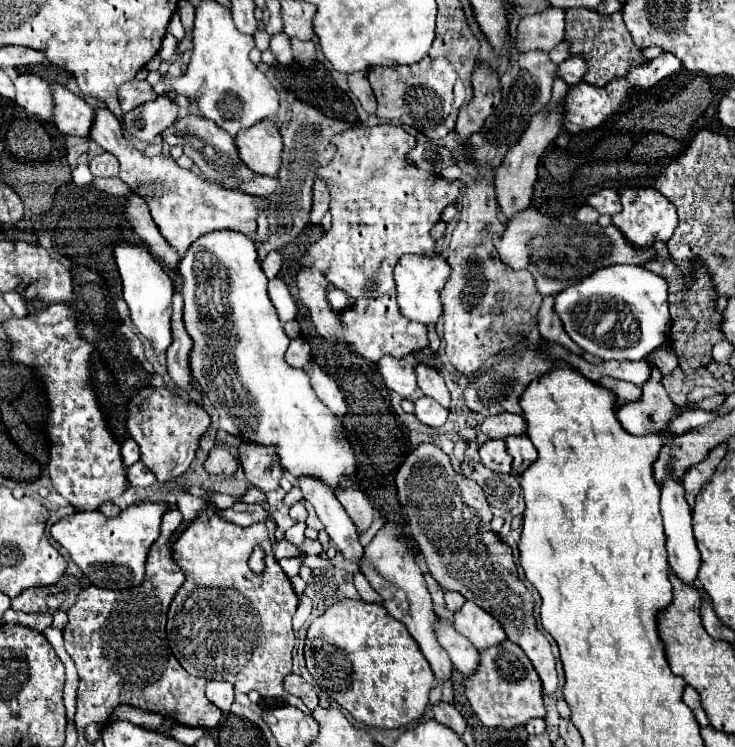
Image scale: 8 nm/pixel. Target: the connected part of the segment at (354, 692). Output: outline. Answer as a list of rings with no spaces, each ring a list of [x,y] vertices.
[[[342,599],[328,607],[308,627],[304,657],[314,681],[368,727],[406,727],[426,711],[434,673],[406,627],[378,603]]]

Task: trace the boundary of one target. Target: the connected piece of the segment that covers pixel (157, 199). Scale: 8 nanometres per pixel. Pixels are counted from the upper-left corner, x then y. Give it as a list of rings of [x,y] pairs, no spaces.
[[[96,109],[92,139],[120,161],[120,179],[148,203],[154,223],[158,225],[162,237],[178,251],[180,259],[200,235],[212,231],[230,229],[254,237],[256,215],[266,213],[268,209],[266,197],[260,199],[248,193],[240,193],[238,189],[226,189],[212,181],[206,181],[204,177],[178,167],[170,157],[158,155],[154,159],[146,159],[146,155],[138,151],[128,137],[124,137],[122,123],[108,109]]]

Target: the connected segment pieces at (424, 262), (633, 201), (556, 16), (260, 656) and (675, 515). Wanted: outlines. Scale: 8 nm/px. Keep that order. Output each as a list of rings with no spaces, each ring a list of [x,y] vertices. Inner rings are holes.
[[[434,253],[434,255],[404,255],[394,269],[398,305],[404,313],[404,317],[408,317],[412,321],[420,321],[424,325],[436,323],[438,317],[442,315],[440,291],[444,289],[448,275],[450,275],[450,265],[438,253]]]
[[[622,189],[618,191],[622,199],[622,211],[612,217],[612,225],[620,229],[624,239],[634,247],[652,247],[656,241],[668,241],[678,225],[676,207],[654,189]]]
[[[546,9],[518,23],[516,51],[552,51],[564,39],[564,9]]]
[[[236,477],[214,481],[210,491],[202,495],[210,509],[200,511],[174,543],[174,557],[186,573],[186,581],[172,599],[166,635],[174,657],[190,675],[228,681],[240,693],[256,689],[262,697],[284,699],[312,715],[300,698],[286,693],[282,687],[284,677],[292,673],[292,649],[296,641],[292,615],[296,613],[298,597],[274,559],[268,529],[266,525],[240,527],[228,523],[216,513],[218,509],[212,501],[212,493],[226,493],[240,501],[248,487],[246,479]],[[254,545],[262,545],[266,551],[264,575],[254,575],[248,567]]]
[[[666,479],[662,485],[662,499],[660,499],[660,511],[664,517],[664,529],[666,529],[666,549],[668,549],[668,563],[670,571],[682,579],[688,585],[696,583],[698,569],[700,569],[700,551],[696,547],[696,539],[692,535],[692,511],[684,499],[682,483]]]

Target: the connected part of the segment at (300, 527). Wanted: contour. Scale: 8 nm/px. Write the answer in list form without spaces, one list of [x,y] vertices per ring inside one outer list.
[[[296,523],[294,527],[290,527],[290,529],[286,531],[286,541],[294,543],[294,545],[300,545],[300,543],[305,540],[305,531],[306,523]]]

